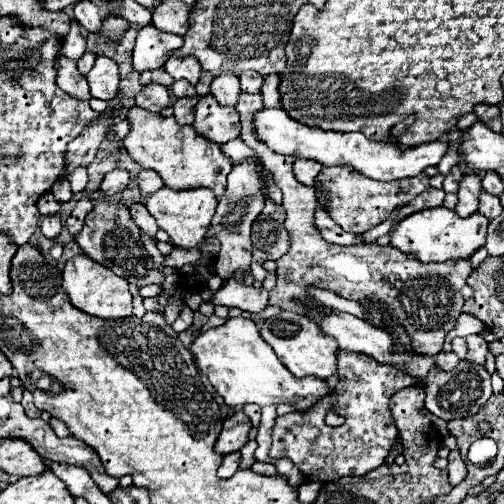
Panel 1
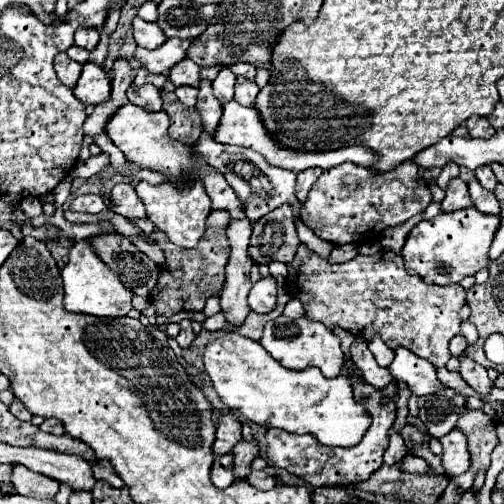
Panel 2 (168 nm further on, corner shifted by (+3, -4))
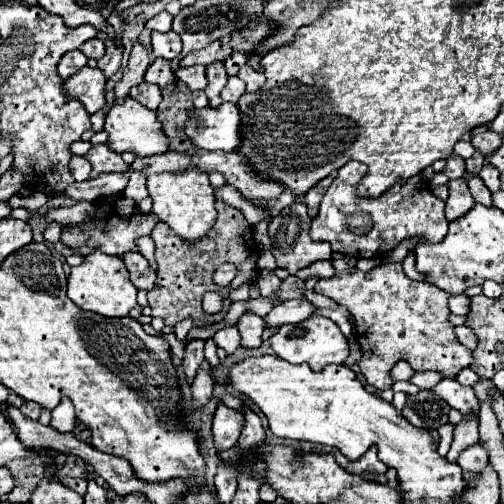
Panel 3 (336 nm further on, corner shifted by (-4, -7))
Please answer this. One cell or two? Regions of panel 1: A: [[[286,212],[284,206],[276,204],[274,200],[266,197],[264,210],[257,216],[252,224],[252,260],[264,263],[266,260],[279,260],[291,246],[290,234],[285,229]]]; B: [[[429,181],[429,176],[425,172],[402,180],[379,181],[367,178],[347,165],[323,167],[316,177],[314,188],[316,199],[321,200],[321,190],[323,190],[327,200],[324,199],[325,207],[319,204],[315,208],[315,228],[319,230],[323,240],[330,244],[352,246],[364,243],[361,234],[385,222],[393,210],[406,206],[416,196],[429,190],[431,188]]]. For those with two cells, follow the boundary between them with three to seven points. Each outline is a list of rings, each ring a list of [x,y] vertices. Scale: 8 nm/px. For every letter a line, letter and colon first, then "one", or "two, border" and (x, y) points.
A: one
B: two, border (325, 207), (328, 215), (340, 227), (360, 235)

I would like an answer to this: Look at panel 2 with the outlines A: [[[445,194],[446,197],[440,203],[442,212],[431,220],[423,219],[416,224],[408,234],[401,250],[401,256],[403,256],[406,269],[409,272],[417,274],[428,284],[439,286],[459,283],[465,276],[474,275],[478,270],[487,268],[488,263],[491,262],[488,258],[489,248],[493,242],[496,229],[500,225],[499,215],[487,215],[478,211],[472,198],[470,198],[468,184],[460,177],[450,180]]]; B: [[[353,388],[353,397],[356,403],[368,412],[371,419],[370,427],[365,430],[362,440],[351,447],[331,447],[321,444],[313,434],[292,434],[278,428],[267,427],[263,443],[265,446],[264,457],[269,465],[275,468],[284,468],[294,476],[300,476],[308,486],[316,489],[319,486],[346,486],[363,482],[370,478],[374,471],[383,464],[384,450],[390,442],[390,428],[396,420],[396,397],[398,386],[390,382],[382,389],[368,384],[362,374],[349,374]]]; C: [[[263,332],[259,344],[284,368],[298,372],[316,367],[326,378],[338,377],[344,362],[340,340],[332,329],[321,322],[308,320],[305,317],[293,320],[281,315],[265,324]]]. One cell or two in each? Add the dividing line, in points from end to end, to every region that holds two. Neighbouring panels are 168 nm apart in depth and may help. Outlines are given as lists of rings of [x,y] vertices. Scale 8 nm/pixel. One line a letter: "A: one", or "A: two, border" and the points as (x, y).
A: two, border (473, 206), (450, 212), (442, 211)
B: one
C: one

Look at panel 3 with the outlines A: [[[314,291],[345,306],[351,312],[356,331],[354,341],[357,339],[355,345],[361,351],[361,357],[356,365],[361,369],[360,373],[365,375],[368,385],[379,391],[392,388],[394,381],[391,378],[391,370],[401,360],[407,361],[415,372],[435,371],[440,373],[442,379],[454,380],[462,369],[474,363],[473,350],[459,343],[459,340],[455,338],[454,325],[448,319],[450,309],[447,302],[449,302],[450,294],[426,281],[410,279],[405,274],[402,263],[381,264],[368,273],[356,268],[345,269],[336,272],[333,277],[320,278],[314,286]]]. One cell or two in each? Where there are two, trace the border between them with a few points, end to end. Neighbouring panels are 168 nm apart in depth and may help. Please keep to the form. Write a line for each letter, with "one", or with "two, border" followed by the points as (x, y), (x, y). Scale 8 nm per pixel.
A: one

